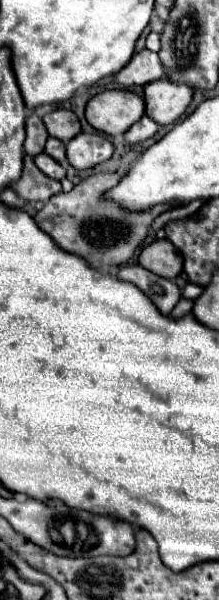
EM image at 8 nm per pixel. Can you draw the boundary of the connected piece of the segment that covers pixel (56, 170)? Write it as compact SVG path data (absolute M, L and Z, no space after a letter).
M39 153L33 161L35 161L35 165L37 165L47 177L57 179L57 181L61 181L61 179L65 177L65 169L63 169L55 159L51 159L47 153Z

